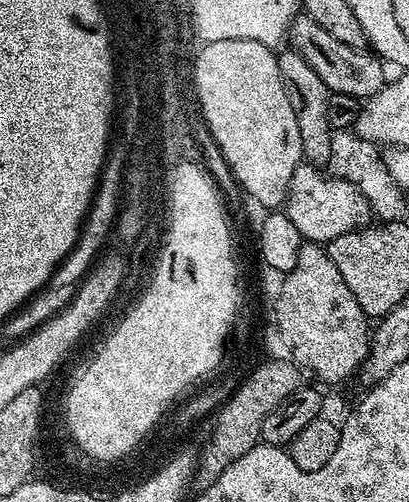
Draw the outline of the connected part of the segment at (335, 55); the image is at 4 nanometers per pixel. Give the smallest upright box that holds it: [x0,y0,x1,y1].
[288,16,384,100]

